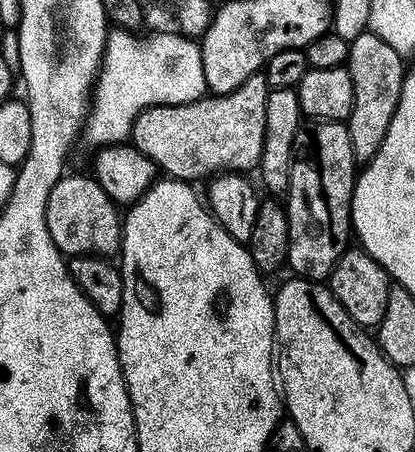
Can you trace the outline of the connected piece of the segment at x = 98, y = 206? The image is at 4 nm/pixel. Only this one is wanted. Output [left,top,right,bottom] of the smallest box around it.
[46,173,122,256]

